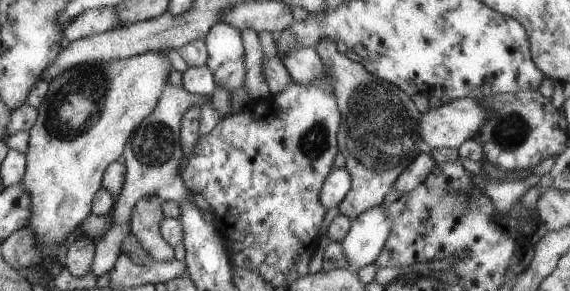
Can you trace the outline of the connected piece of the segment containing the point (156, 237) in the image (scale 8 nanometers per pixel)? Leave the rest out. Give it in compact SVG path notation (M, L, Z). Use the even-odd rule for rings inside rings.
M146 195L140 197L132 206L129 218L129 232L132 233L142 248L151 256L152 261L162 262L173 257L173 248L161 237L159 226L164 214L161 209L162 200L156 195Z

